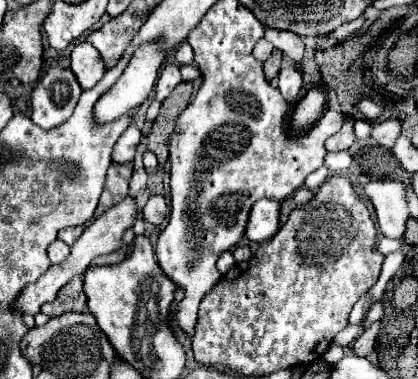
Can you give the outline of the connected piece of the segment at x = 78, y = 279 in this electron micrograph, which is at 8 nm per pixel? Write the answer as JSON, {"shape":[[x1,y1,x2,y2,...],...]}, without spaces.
{"shape":[[74,276,56,296,54,302,44,304,40,310,46,316,60,316,64,312,82,312,86,308,86,294,82,290,82,276]]}

